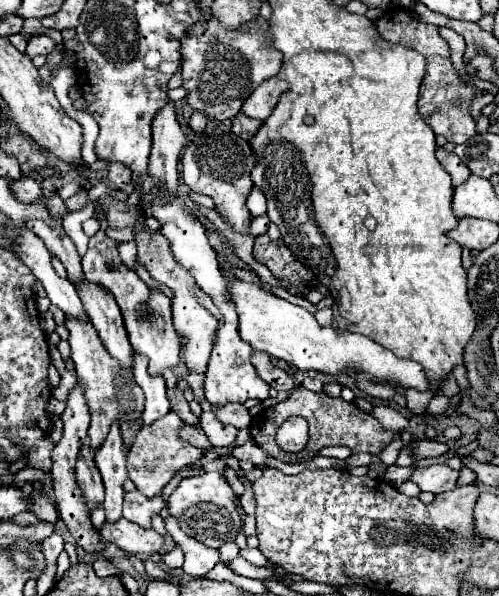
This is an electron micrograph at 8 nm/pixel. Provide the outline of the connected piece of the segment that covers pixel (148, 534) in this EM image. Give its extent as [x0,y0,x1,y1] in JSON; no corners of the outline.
[100,518,164,554]

